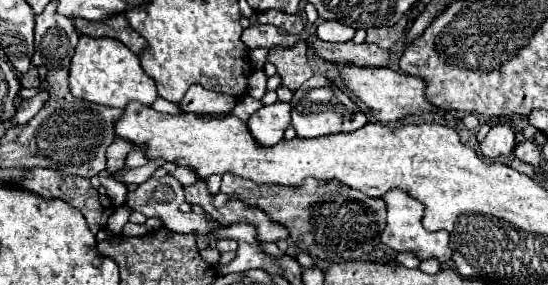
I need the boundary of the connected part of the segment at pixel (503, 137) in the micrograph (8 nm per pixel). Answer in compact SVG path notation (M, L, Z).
M497 124L489 130L489 134L485 136L485 140L479 146L481 146L481 154L485 158L507 156L515 148L515 132L509 126Z

